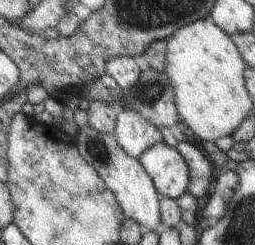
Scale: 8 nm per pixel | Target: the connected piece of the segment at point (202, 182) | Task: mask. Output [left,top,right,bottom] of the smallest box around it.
[174,141,215,200]

